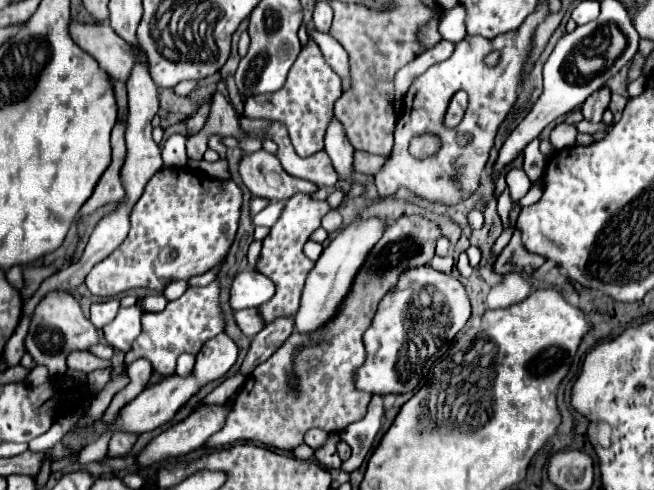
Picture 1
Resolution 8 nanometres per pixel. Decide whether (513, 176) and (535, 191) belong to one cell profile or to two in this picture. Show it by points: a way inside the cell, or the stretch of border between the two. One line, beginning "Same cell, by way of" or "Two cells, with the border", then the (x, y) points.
Two cells, with the border (513, 203), (518, 202), (520, 199), (524, 198), (524, 196), (526, 196), (527, 192), (530, 190), (530, 187), (533, 183)

